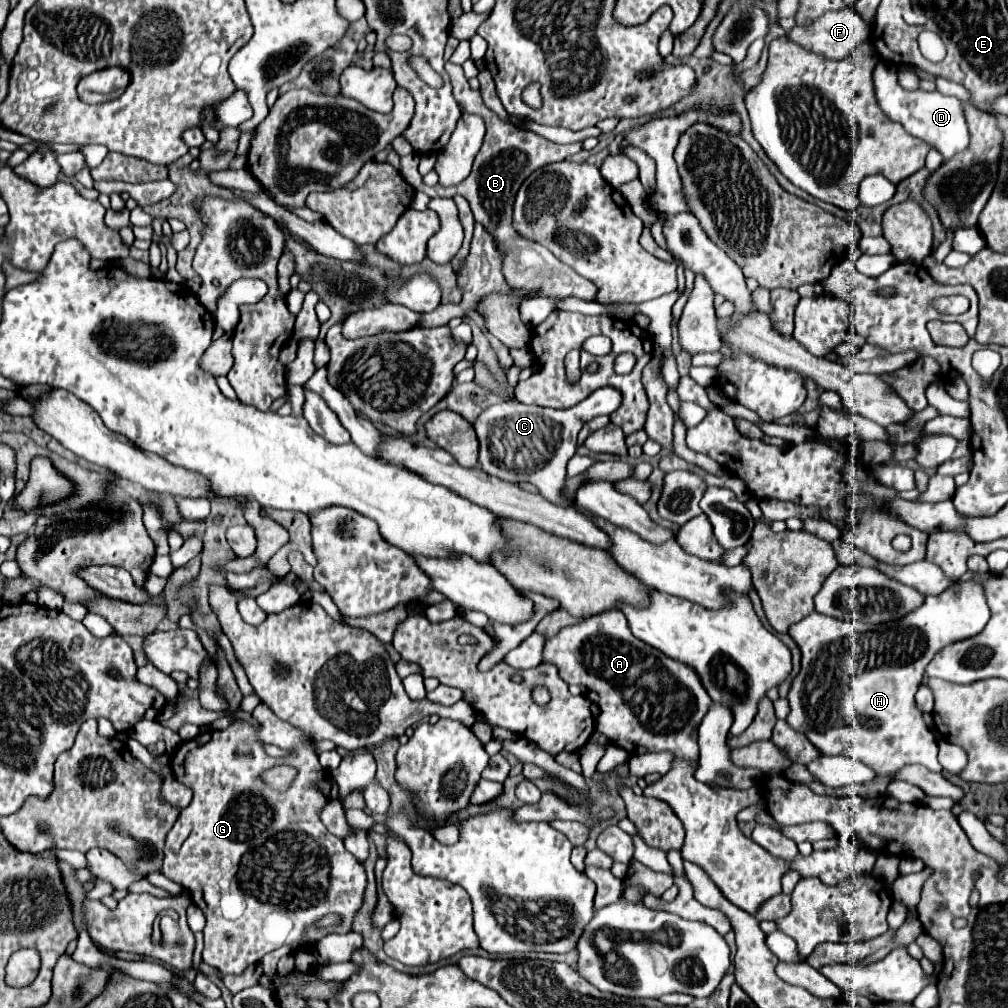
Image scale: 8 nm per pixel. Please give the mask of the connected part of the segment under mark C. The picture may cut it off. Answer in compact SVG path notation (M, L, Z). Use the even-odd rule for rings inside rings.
M598 388L582 400L580 404L568 408L568 410L552 410L552 408L540 408L540 406L526 406L520 402L500 402L494 404L492 408L484 410L478 422L474 422L478 440L480 440L480 468L492 476L498 476L502 480L526 480L538 486L540 494L548 498L554 504L564 504L572 506L574 502L566 500L562 490L564 490L564 480L566 480L566 462L574 456L576 452L576 436L580 428L586 424L584 418L596 418L604 414L612 414L620 406L620 392L614 392L612 388Z

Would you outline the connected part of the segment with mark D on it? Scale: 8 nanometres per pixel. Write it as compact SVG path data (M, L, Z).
M880 60L872 74L876 98L878 98L878 104L884 110L884 114L890 116L894 122L900 122L912 136L916 136L916 138L928 142L932 148L936 148L944 156L944 160L950 160L952 156L964 152L970 144L970 132L968 132L966 118L964 118L962 100L940 94L940 92L924 92L924 90L908 92L908 90L900 88L900 84L896 80L896 72L898 70L892 62Z

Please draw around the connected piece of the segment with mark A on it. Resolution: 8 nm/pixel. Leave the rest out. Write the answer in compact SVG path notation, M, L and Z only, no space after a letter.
M620 610L602 612L562 628L562 632L546 642L542 662L554 664L564 682L580 686L582 694L600 708L595 730L610 742L621 747L626 745L622 748L629 754L666 750L676 754L672 768L658 782L646 786L644 794L670 804L686 830L686 840L680 850L682 858L698 864L732 904L754 914L762 902L782 891L780 879L790 869L800 872L802 878L817 877L827 886L854 876L852 864L856 854L870 850L863 842L850 842L835 833L831 839L819 841L821 845L830 845L829 848L814 849L810 856L798 854L794 861L784 862L770 856L740 832L736 814L758 802L760 786L752 786L748 792L732 792L716 790L694 778L698 768L696 728L708 712L708 694L692 668L670 660L632 636L628 620Z

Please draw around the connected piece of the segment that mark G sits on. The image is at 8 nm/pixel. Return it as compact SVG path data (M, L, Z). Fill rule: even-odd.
M260 702L252 714L260 724L258 730L248 720L238 718L226 730L204 732L184 742L172 758L172 770L184 772L182 784L192 790L192 802L180 812L172 830L168 832L162 874L182 884L182 888L192 894L194 904L204 912L206 926L202 960L208 966L218 968L222 974L242 974L248 966L258 964L264 954L278 950L280 946L296 944L298 950L312 948L328 932L316 932L314 928L308 930L308 924L328 912L342 916L342 924L330 930L348 934L354 914L364 902L364 890L368 884L364 866L346 852L340 838L324 828L320 812L314 810L314 802L328 802L328 798L318 788L318 782L326 780L326 772L318 762L318 754L308 744L310 736L284 720L278 720L278 716L264 702ZM258 740L276 744L288 754L270 758L264 754ZM276 764L288 764L298 770L296 780L286 792L276 792L258 780L260 772ZM284 832L288 832L292 838L292 854L286 850L288 842L282 842Z

